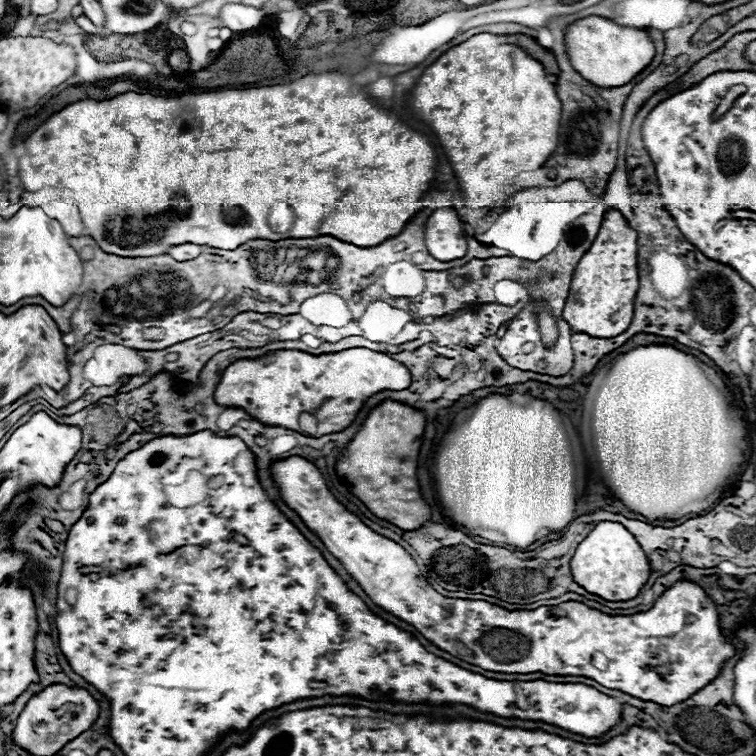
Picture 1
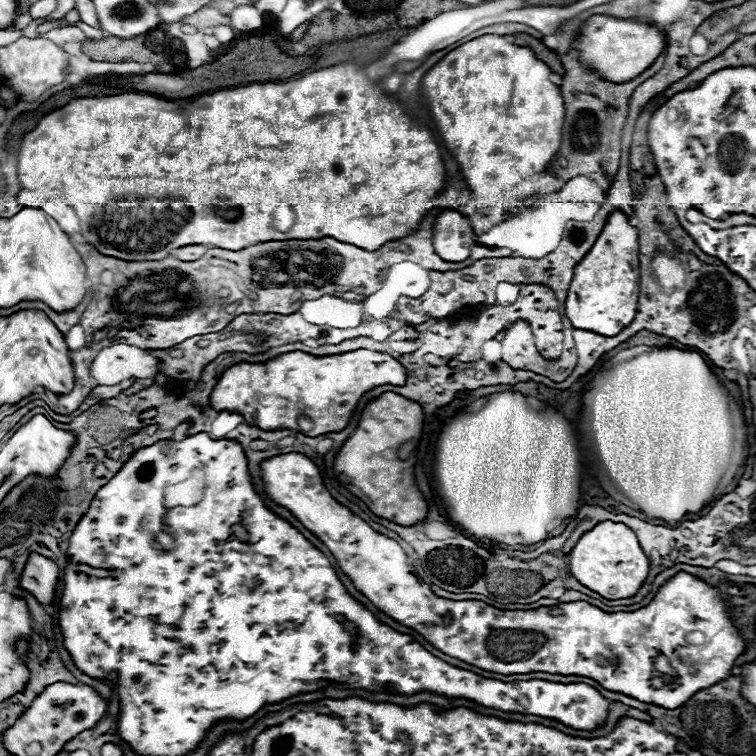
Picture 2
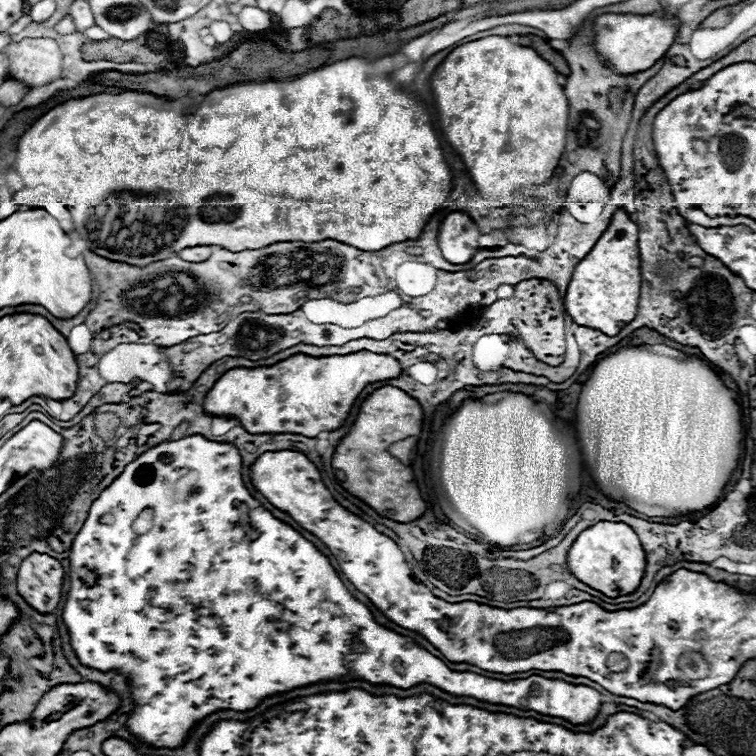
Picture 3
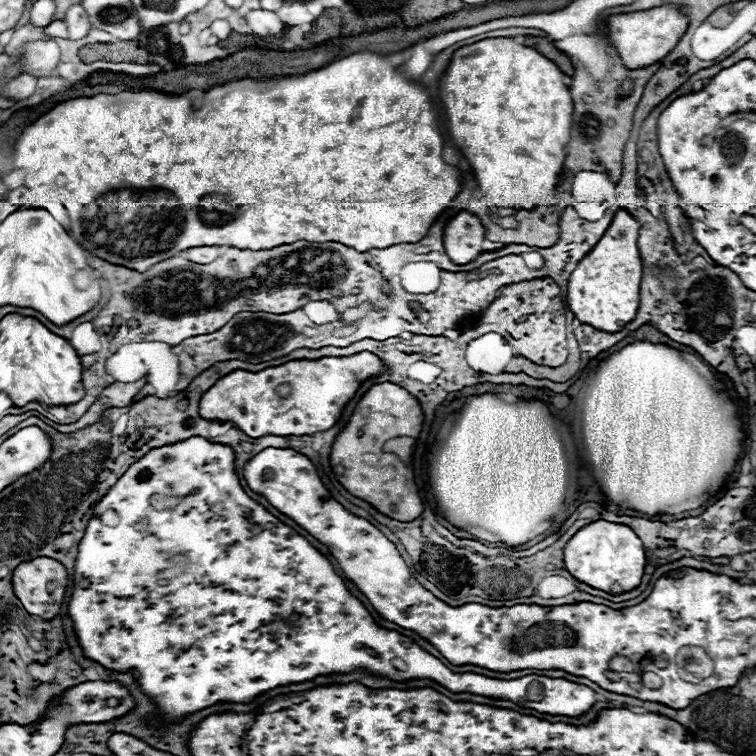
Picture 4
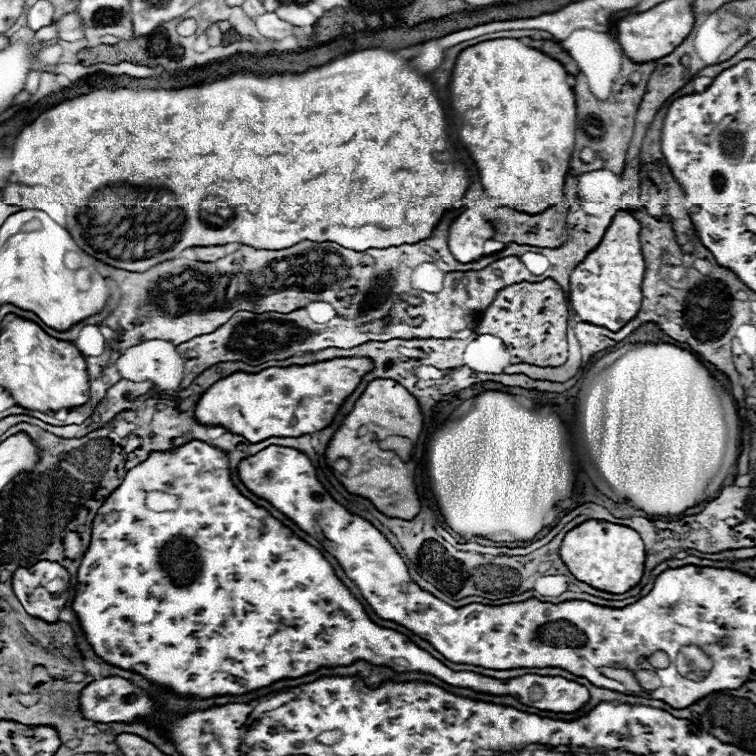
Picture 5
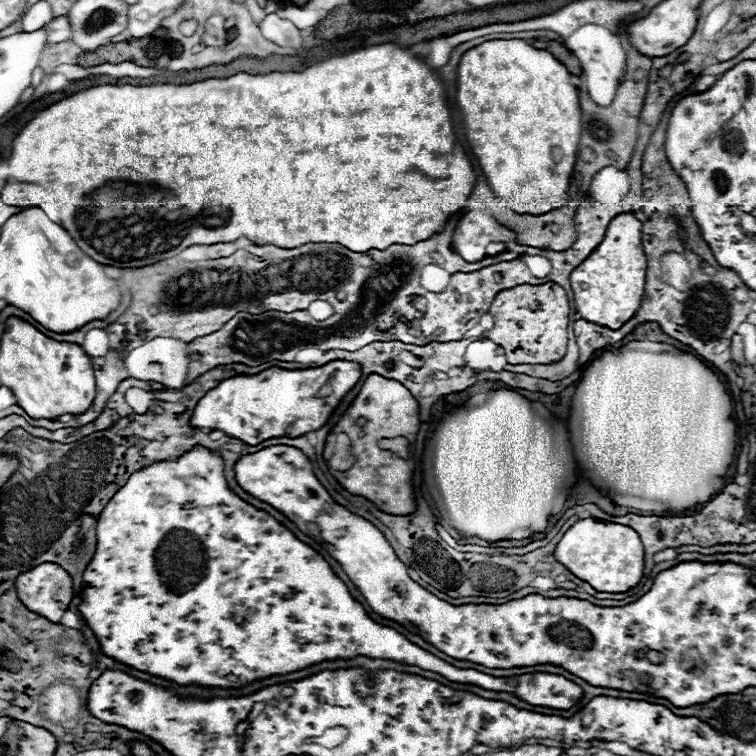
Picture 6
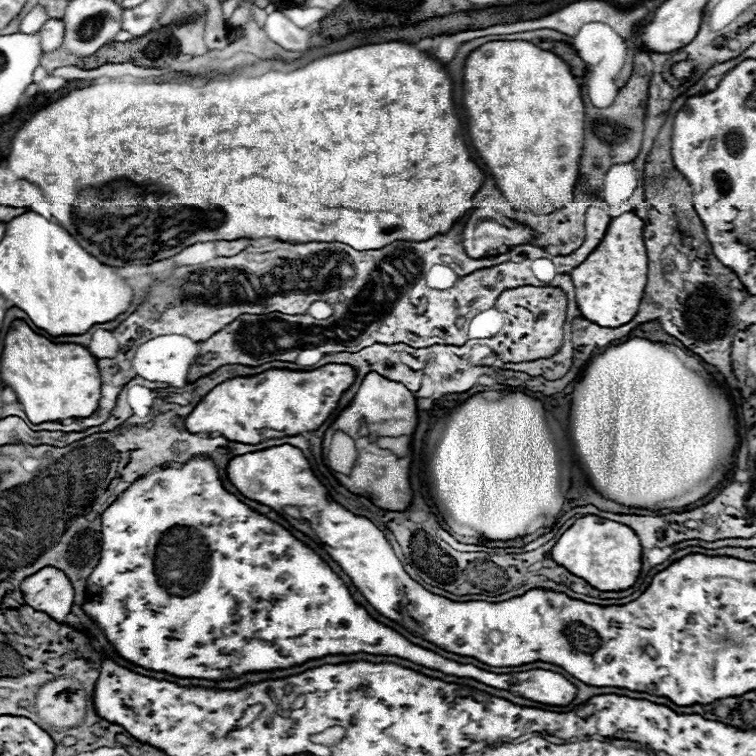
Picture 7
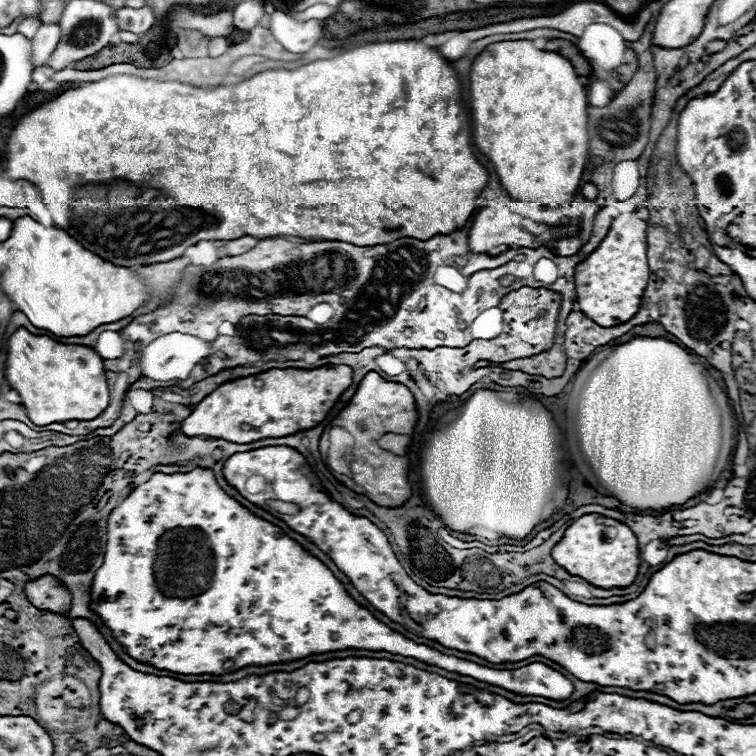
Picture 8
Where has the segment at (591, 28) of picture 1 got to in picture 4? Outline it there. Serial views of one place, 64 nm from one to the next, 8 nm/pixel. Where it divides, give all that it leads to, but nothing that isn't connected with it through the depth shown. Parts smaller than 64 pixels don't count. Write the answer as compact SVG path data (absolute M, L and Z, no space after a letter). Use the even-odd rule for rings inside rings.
M662 4L652 10L644 12L630 12L630 14L616 14L606 20L606 34L614 48L618 50L626 68L644 68L644 64L654 64L662 60L668 52L674 50L678 40L688 30L688 16L682 12L678 4Z

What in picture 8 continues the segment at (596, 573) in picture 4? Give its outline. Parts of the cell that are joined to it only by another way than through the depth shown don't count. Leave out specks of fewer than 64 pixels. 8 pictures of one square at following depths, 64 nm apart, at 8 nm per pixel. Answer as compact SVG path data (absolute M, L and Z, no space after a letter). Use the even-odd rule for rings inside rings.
M584 514L574 520L564 532L562 540L552 548L552 558L568 574L580 576L600 588L626 588L634 582L640 566L640 550L634 532L608 516Z

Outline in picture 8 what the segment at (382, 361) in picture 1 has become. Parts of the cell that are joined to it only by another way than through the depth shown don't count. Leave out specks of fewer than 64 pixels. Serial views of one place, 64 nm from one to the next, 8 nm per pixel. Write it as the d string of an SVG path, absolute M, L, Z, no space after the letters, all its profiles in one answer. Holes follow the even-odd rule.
M328 364L312 370L272 368L256 376L230 380L228 384L216 388L192 410L180 430L184 436L208 436L236 444L248 444L260 438L290 436L294 432L318 426L350 384L352 368L344 364ZM256 380L262 380L262 388L254 386ZM240 424L250 424L252 428L240 430Z

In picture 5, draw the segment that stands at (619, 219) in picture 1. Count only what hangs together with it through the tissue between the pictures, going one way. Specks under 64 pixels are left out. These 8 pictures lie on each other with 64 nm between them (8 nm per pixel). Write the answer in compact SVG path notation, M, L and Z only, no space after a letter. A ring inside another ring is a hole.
M618 212L600 244L570 274L570 306L582 322L620 330L642 302L642 280L646 262L640 248L640 222L630 212Z

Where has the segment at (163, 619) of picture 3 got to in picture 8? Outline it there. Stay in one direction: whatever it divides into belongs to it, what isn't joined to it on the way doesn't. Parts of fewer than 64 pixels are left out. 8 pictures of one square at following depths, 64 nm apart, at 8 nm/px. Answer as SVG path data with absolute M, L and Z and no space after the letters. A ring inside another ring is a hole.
M194 468L188 474L158 472L148 482L136 486L128 498L110 512L104 564L92 582L92 610L100 614L132 658L178 674L226 674L250 664L264 666L298 660L308 654L362 648L410 656L524 696L566 700L574 690L564 674L542 662L532 662L518 670L494 670L404 638L400 632L378 622L370 610L356 604L344 590L344 584L334 578L318 558L284 536L278 526L250 514L218 486L212 470L202 468ZM240 628L244 628L244 632ZM284 636L292 636L296 642L288 644Z

